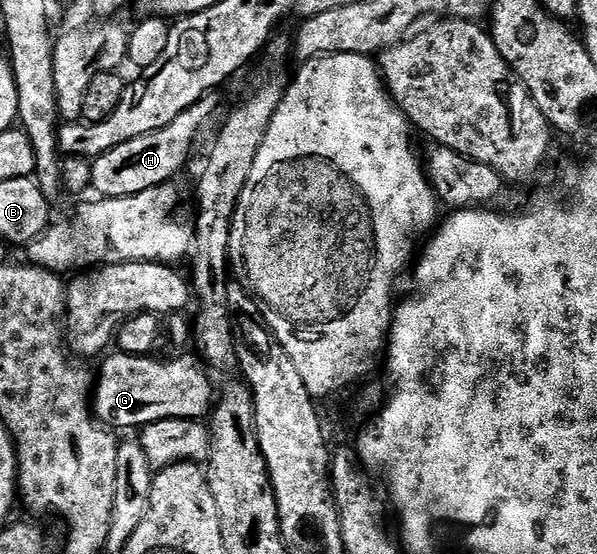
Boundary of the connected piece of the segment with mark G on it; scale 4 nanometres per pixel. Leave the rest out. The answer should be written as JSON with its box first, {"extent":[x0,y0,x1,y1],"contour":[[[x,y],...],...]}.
{"extent":[90,351,214,431],"contour":[[[119,351],[113,353],[113,357],[105,356],[99,362],[101,363],[100,377],[98,373],[98,380],[95,382],[94,392],[90,397],[90,408],[96,420],[109,430],[139,431],[144,426],[153,425],[159,421],[200,421],[211,414],[214,408],[212,381],[208,378],[209,370],[199,360],[196,362],[192,357],[176,357],[173,361],[164,362],[155,361],[155,356],[152,355],[139,357],[133,353]]]}

